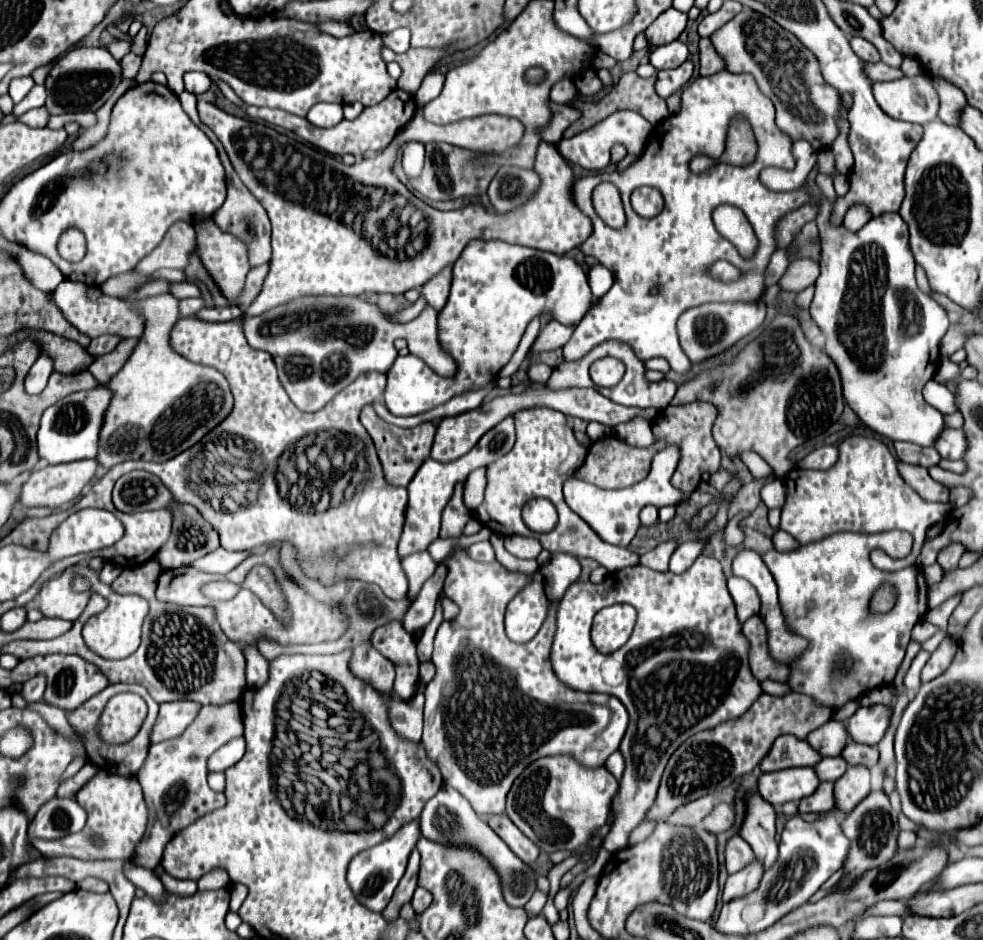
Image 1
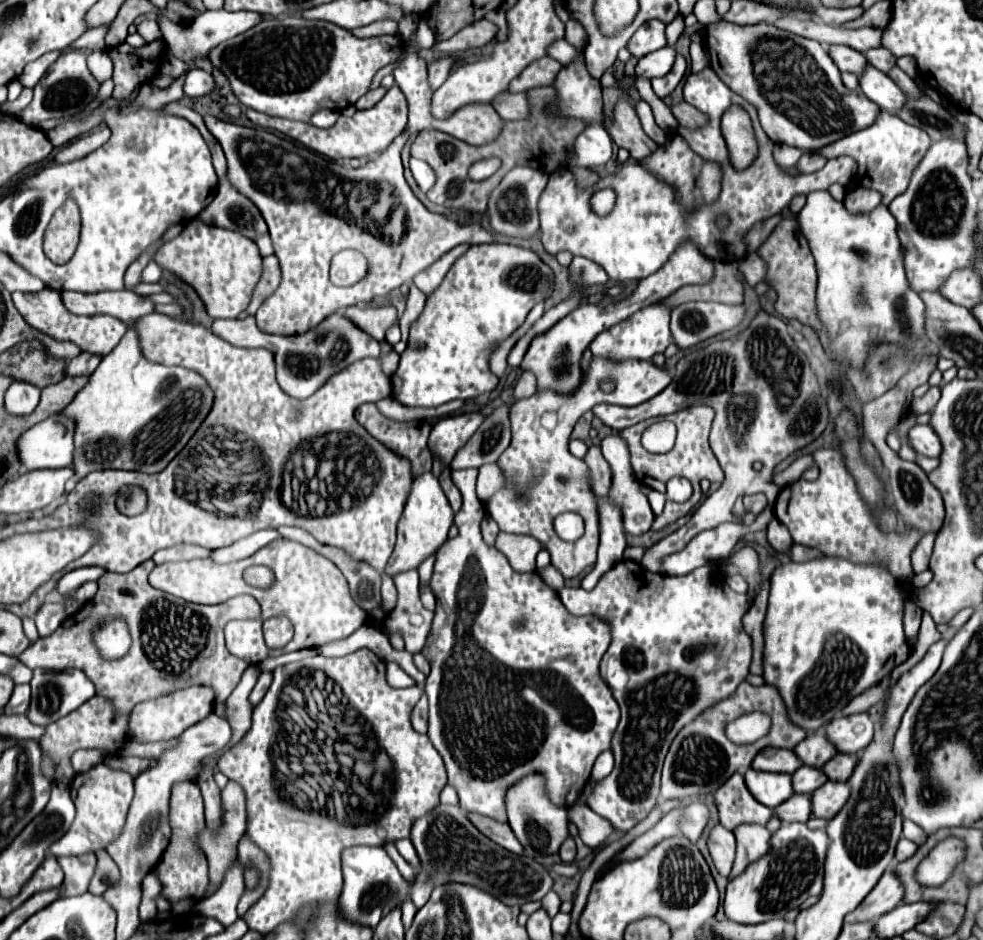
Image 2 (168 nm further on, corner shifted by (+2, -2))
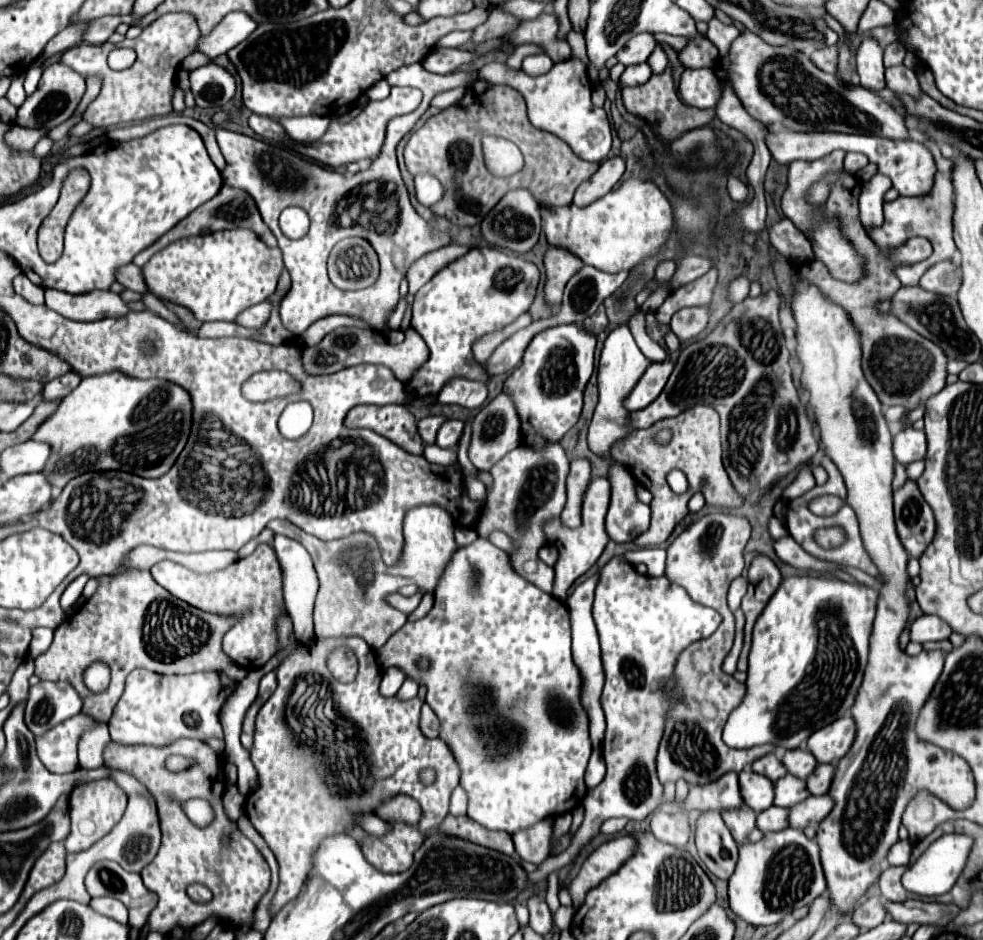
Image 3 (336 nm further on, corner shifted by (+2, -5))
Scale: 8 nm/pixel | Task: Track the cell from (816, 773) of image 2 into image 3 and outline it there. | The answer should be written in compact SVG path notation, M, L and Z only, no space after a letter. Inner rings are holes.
M791 774L779 778L775 782L775 798L773 798L773 804L779 806L779 808L793 808L795 804L803 802L809 794L807 794L807 788L805 788L805 780L799 780Z

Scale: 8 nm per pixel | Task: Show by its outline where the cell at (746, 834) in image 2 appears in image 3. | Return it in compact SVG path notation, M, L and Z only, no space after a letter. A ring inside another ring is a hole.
M731 808L731 810L723 810L723 820L731 832L731 836L735 838L737 844L745 844L747 834L755 828L755 818L757 814L751 808Z

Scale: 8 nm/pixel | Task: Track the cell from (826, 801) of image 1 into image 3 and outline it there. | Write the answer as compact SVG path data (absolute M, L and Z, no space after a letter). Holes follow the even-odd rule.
M771 806L771 808L767 808L767 810L757 814L757 828L761 832L783 830L783 828L787 828L787 814L789 814L789 810Z

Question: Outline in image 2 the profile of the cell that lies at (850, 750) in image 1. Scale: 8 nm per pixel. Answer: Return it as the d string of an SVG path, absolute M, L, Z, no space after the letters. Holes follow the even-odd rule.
M837 753L835 759L831 759L829 763L823 765L823 771L827 771L827 777L831 781L847 781L857 765L859 757L857 755L849 755L849 753Z

